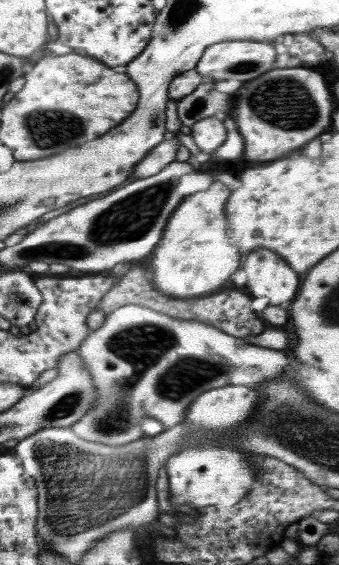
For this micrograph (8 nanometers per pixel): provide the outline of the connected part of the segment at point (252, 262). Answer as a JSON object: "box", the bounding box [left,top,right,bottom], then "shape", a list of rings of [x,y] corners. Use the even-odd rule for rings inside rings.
{"box":[244,249,300,304],"shape":[[[254,249],[244,261],[248,282],[245,290],[251,297],[268,297],[270,304],[291,301],[298,291],[300,277],[282,257],[268,249]]]}

